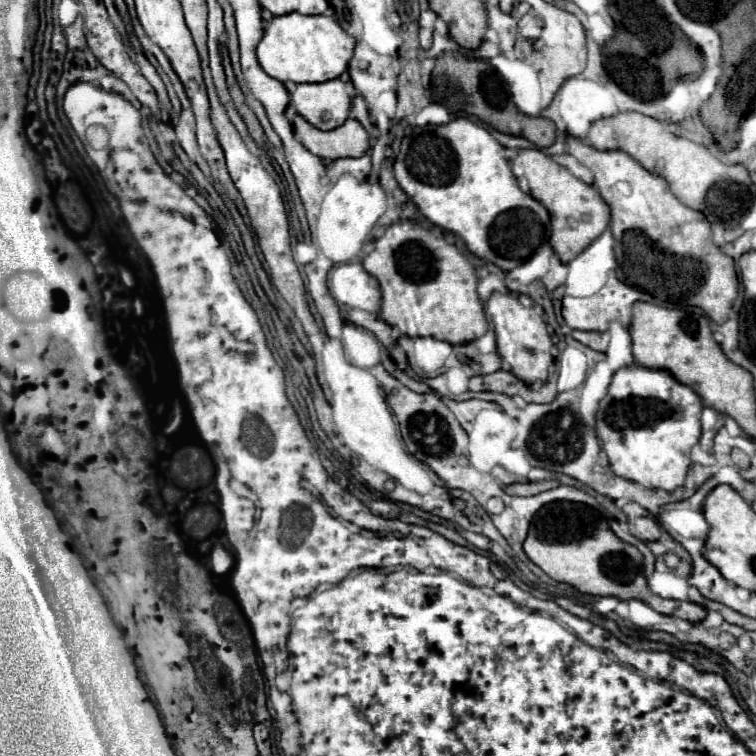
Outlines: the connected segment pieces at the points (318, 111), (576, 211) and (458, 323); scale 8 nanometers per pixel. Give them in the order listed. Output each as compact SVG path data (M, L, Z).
M343 80L297 84L285 115L289 121L297 115L319 130L333 130L349 118L351 94Z
M539 148L519 150L517 158L511 160L511 170L517 180L525 182L527 192L537 198L551 214L551 248L561 258L561 262L573 260L587 244L601 236L609 228L609 208L599 192L573 176L567 168L553 162Z
M413 220L391 224L385 234L375 240L375 248L365 256L363 268L379 280L381 286L381 320L397 326L405 336L431 336L449 344L465 344L487 332L485 308L477 296L477 276L469 260L445 238L433 236Z

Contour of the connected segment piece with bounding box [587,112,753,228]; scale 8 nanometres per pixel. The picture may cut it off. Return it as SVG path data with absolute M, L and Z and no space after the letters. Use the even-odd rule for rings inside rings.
M621 112L613 118L601 118L591 126L587 140L597 150L623 150L633 156L645 170L665 178L675 198L703 212L711 224L735 228L753 204L753 182L747 168L719 162L705 146L675 136L659 120L645 114Z

